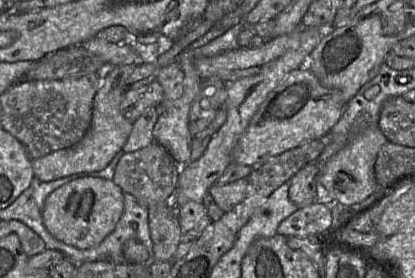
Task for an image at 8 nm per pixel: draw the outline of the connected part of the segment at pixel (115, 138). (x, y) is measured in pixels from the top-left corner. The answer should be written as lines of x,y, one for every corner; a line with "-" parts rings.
136,64
107,66
93,101
92,121
89,130
77,144
51,152
41,158
32,159
35,178
43,182
50,182
77,173
100,171
111,162
123,148
133,127
133,122
122,115
120,104
129,87
127,79
135,66

